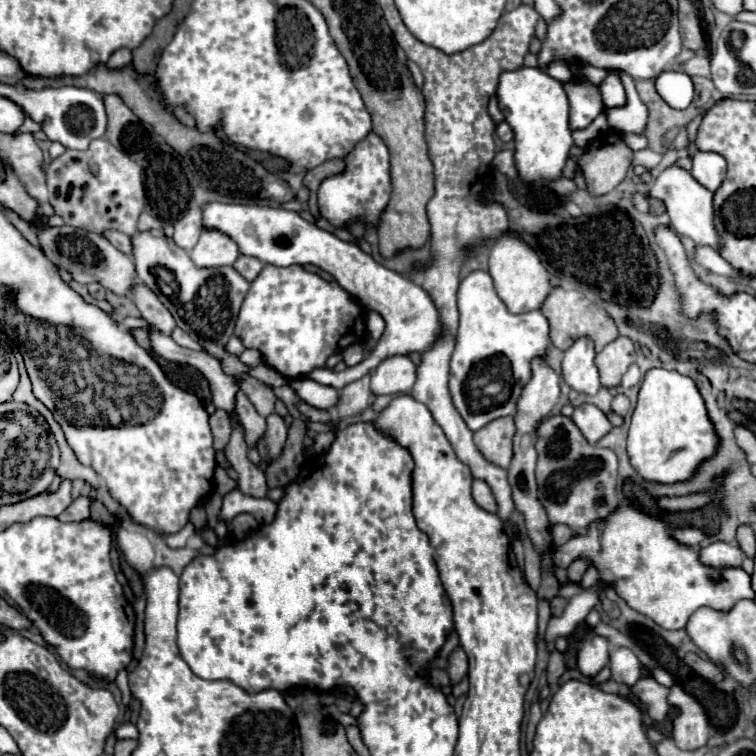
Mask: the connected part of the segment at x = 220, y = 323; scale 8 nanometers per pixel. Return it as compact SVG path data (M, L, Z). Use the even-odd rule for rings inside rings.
M146 230L146 232L136 232L132 236L132 256L136 262L136 272L138 278L152 288L152 292L162 300L162 304L170 310L170 314L176 320L176 326L182 328L184 332L188 332L188 336L192 340L196 340L210 356L214 356L216 360L220 360L224 372L228 372L228 376L238 376L238 374L250 374L252 378L256 378L262 384L268 386L284 386L288 384L288 380L284 376L280 376L276 370L272 370L266 364L260 366L246 366L244 362L240 362L238 356L228 356L228 352L224 352L224 344L228 344L228 340L234 336L234 326L236 326L236 316L240 312L242 300L248 292L250 282L244 280L236 268L232 266L224 266L224 268L196 268L196 264L192 264L190 254L176 246L176 242L172 238L168 238L164 232L160 230ZM156 266L166 266L174 276L176 282L180 284L180 294L178 300L172 302L168 296L164 296L156 284L156 278L152 274L152 268Z

